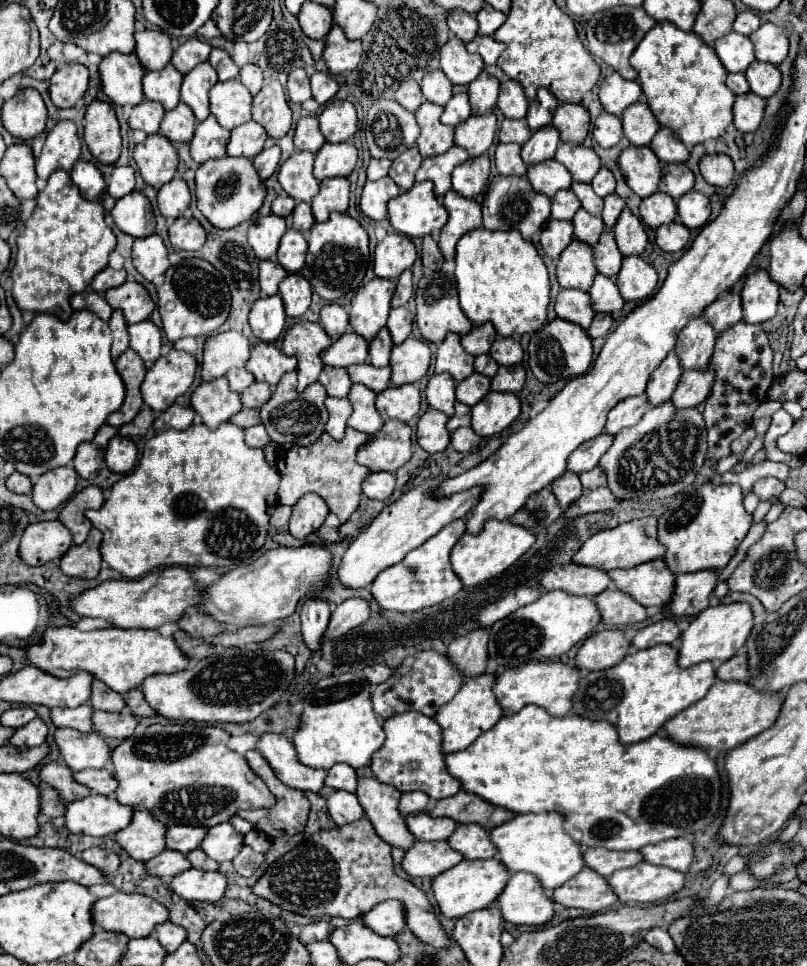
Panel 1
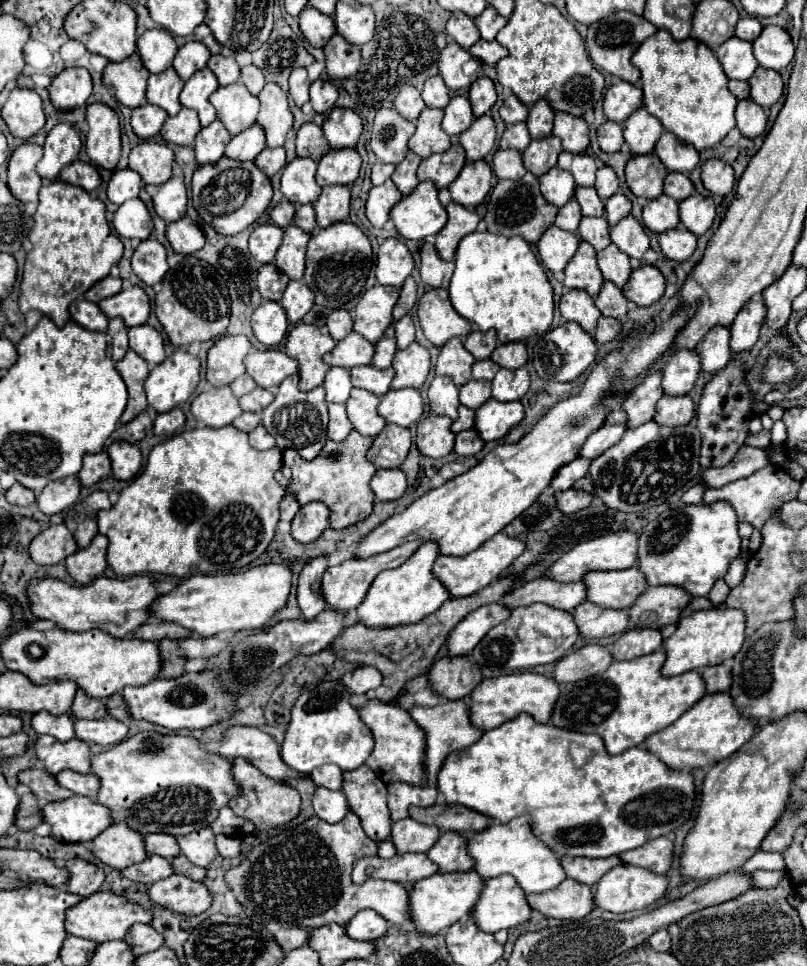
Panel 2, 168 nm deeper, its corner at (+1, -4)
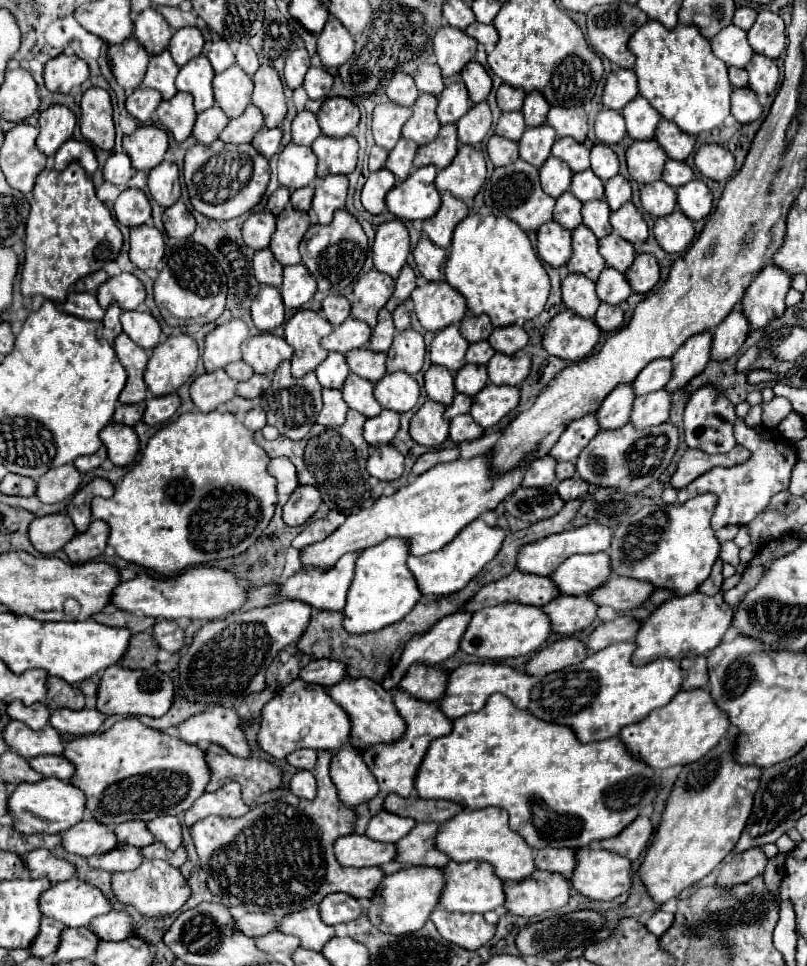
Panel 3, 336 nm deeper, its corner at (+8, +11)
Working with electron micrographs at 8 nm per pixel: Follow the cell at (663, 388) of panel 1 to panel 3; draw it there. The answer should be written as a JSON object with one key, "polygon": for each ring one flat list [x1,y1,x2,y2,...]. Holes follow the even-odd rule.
{"polygon":[[619,385,609,393,605,403,595,413,597,421,601,423,601,431,613,431,621,429,629,421,629,411,635,401,633,387,631,385]]}

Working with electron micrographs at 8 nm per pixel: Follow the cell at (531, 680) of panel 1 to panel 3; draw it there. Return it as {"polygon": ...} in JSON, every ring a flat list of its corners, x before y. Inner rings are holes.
{"polygon":[[501,663,459,665,457,669,453,669,449,673,447,689,445,689,443,699,439,701,439,707,443,709,443,713,449,719,457,719,457,717,461,717,465,713,479,711,493,693,503,693,505,697,509,697,513,701,513,705,517,705,519,709,527,709,527,705,529,705,529,691,531,691,531,687,537,681,539,681,537,677,529,677,523,671,507,667,507,665,501,665]]}

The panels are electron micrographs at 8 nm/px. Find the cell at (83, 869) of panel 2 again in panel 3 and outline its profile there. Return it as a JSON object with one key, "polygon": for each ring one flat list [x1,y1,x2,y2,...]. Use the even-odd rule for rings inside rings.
{"polygon":[[47,849,29,851,23,857,23,861,25,861,25,867,29,869,31,879,47,877,51,883,59,883,59,881,71,879,73,873,75,873,75,867,71,863,53,857]]}

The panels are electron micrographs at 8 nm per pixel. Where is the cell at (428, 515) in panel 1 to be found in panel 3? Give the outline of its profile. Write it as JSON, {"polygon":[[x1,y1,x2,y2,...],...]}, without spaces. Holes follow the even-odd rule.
{"polygon":[[347,553,329,569,311,569,311,567,299,569,295,575,291,575,279,587,279,597,303,601,303,603,307,603,315,609,321,609,321,611,341,611,345,607,345,597,347,597,347,589,351,585,351,579,353,579,357,557,359,557,359,553]]}

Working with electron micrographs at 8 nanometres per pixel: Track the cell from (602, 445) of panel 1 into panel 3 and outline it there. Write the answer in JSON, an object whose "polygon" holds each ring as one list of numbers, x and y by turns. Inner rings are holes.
{"polygon":[[541,457,541,459,535,459,529,469,525,471,525,477,521,481,521,487,545,487,545,485,551,485,553,479,555,479,555,467,557,467,557,461,553,457]]}

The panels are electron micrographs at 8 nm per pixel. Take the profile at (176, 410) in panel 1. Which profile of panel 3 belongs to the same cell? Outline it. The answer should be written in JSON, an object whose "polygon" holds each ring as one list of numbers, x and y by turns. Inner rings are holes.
{"polygon":[[177,393,153,397,153,399,147,401,147,407,145,407,145,413,143,413,143,423,161,425,161,423,169,421,171,417,175,417,179,405,181,405,181,401,179,401]]}

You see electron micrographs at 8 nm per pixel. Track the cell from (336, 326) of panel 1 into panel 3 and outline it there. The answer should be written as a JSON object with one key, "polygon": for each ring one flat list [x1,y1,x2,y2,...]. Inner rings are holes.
{"polygon":[[331,295,323,301,323,315,333,327,337,327,351,315,351,305,343,295]]}

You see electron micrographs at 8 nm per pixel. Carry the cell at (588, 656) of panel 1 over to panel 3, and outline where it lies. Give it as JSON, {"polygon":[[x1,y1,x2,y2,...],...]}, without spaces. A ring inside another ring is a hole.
{"polygon":[[565,637,561,641,551,643,549,647,541,649,539,653,535,653,529,659,525,673,533,675,533,677,543,677,543,675,549,675,557,669,577,665,585,657,587,657,585,643,579,641,579,639,573,639,573,637]]}

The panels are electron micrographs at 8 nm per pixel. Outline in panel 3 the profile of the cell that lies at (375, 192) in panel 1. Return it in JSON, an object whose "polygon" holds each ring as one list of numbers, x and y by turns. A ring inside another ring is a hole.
{"polygon":[[379,169,379,171,371,173,361,191,363,207,369,213,379,215,385,209,385,195,395,187,395,183,397,183,397,179,389,169]]}

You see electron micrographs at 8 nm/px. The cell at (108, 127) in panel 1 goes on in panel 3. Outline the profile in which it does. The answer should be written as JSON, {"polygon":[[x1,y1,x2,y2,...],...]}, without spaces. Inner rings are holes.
{"polygon":[[91,87,81,99,81,133,83,137,103,151,111,151,115,143,115,125,111,97,105,89]]}

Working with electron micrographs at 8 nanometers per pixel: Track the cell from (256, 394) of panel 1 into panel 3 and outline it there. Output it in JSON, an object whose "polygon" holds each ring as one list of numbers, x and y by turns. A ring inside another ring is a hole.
{"polygon":[[253,375,249,381,237,385,237,393,245,399,255,399,259,397,267,387,271,385,271,379,267,375]]}

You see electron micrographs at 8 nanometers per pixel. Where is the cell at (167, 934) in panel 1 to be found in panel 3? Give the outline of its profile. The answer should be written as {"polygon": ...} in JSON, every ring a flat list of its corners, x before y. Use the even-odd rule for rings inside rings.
{"polygon":[[107,913,93,919,93,925,89,925,91,931,105,941,123,941,127,937,133,937,133,923,127,913]]}

